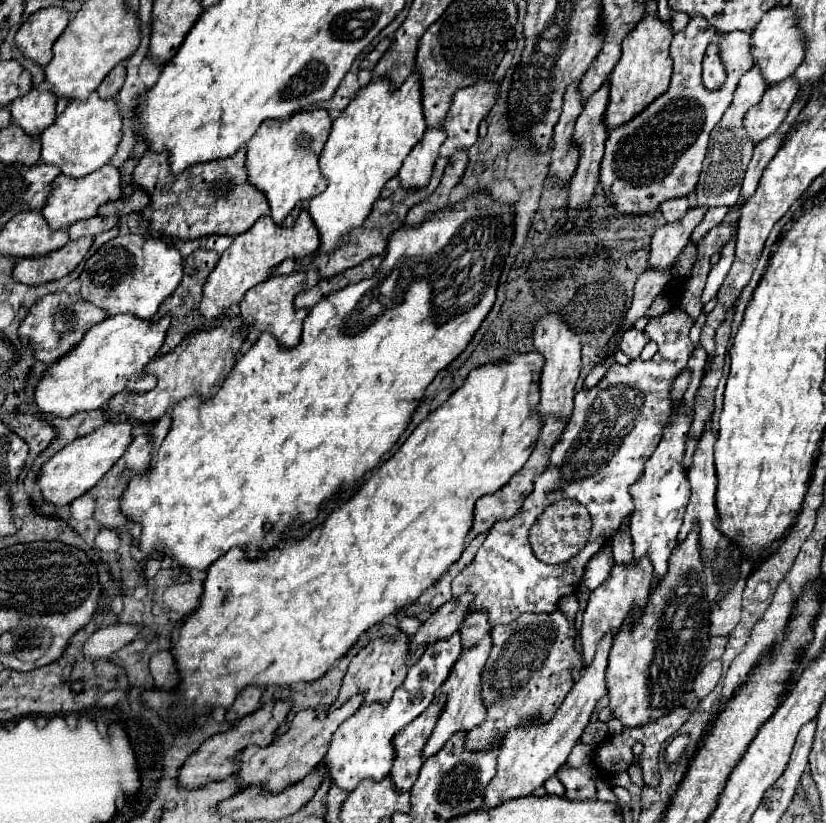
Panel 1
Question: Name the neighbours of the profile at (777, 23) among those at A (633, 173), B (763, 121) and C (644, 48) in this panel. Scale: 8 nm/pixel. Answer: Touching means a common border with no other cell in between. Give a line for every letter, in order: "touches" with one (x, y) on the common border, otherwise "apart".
A: touches (750, 50)
B: touches (780, 81)
C: apart

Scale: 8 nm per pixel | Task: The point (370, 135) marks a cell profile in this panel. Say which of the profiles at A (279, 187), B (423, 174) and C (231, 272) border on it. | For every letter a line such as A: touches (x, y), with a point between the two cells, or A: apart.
A: touches (319, 166)
B: touches (411, 150)
C: touches (315, 228)

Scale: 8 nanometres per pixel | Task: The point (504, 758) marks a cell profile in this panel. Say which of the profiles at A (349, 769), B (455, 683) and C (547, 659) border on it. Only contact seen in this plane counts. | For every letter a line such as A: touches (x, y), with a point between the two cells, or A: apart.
A: apart
B: apart
C: touches (540, 722)

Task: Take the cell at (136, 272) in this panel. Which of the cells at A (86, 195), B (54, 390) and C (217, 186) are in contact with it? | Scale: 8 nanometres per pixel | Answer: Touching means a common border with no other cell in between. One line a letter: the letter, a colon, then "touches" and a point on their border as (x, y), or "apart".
A: apart
B: touches (131, 315)
C: touches (161, 237)

